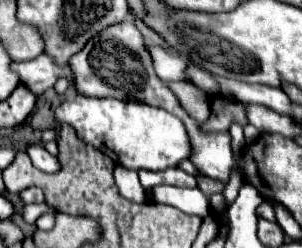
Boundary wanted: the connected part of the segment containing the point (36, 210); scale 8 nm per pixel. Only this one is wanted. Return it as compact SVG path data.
M25 204L23 208L21 208L21 216L23 216L23 220L27 222L27 224L33 224L41 214L52 213L55 214L56 210L47 206L47 204Z

